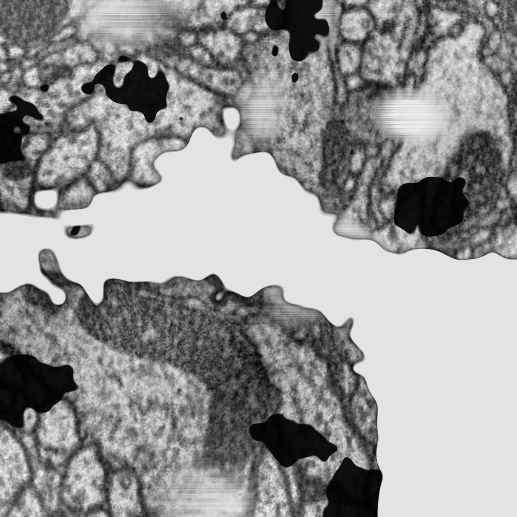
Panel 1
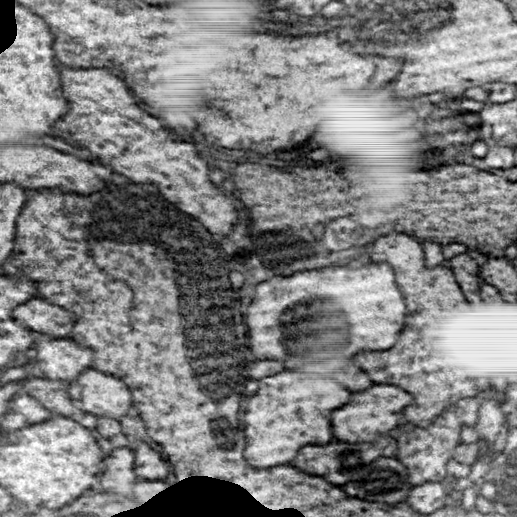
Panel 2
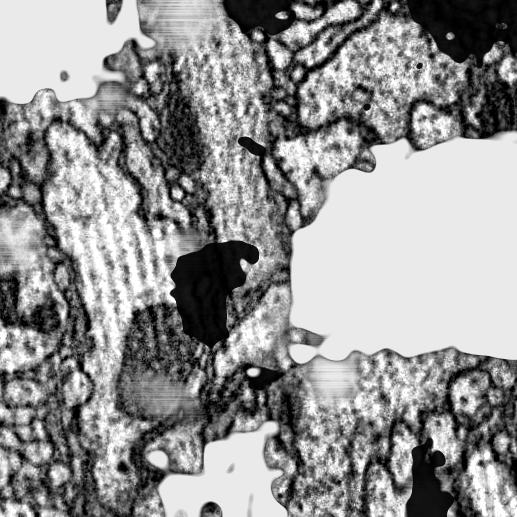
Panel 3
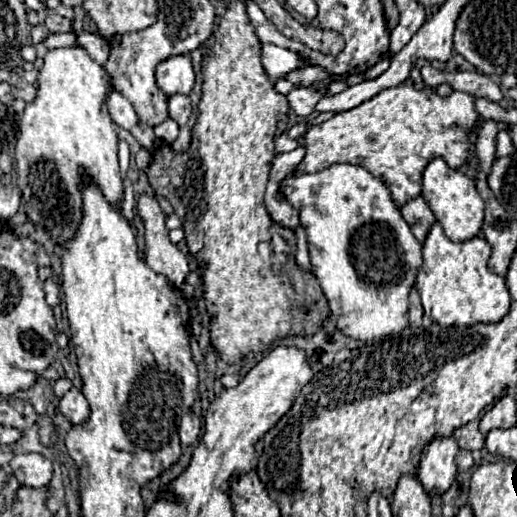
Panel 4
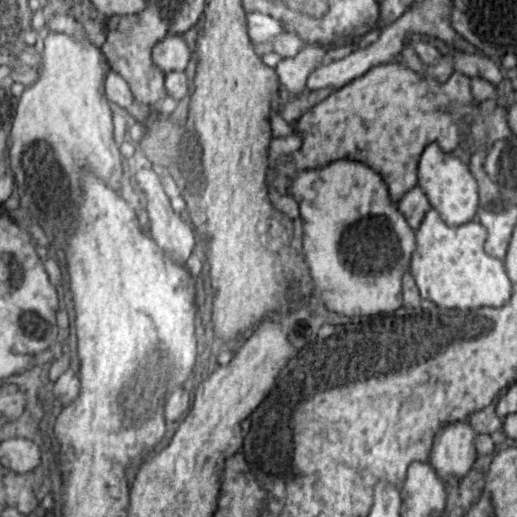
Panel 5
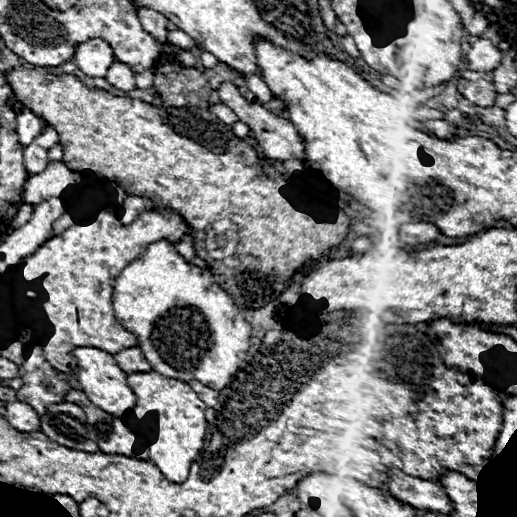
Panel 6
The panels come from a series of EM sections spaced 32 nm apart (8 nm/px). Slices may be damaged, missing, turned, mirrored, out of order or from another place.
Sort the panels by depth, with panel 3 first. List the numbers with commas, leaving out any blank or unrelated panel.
3, 4, 5, 6, 2, 1

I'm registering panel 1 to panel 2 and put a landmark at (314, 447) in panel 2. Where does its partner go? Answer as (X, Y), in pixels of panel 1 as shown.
(28, 201)

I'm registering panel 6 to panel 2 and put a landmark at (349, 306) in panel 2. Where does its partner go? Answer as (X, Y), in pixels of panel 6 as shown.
(168, 300)

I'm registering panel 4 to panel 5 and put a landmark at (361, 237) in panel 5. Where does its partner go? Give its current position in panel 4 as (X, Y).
(368, 245)

